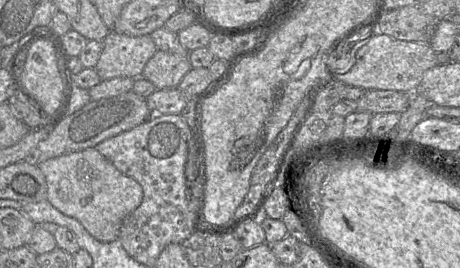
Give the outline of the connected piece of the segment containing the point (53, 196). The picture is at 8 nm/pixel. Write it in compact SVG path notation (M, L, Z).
M96 148L64 154L38 163L47 184L47 201L63 214L78 220L101 242L119 239L124 219L143 200L143 189L132 177L121 173Z

